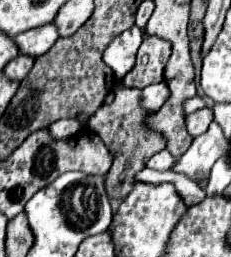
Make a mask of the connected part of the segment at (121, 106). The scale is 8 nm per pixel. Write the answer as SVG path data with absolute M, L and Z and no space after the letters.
M117 83L113 93L115 93L113 103L101 105L95 111L95 115L89 117L87 125L109 145L111 151L115 151L115 159L107 173L105 187L107 187L107 195L111 199L123 199L133 189L135 173L145 169L145 163L153 157L153 153L159 153L165 149L165 141L163 141L161 133L155 133L151 127L145 125L145 119L151 113L141 107L141 91L139 89L125 89L125 87L119 89L119 83Z

